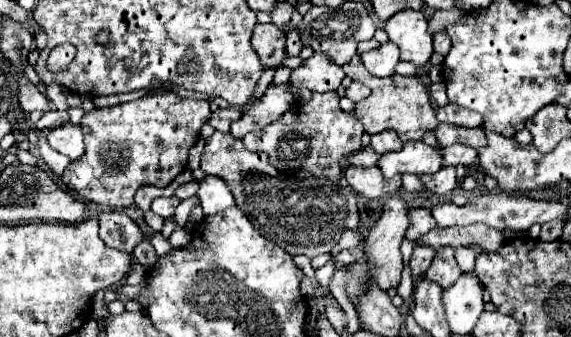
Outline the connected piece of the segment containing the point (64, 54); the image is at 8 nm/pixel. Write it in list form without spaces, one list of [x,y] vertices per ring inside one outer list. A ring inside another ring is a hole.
[[[61,44],[53,48],[53,54],[47,58],[47,68],[51,72],[59,72],[65,70],[69,66],[69,62],[73,62],[75,58],[75,48],[71,44]]]

